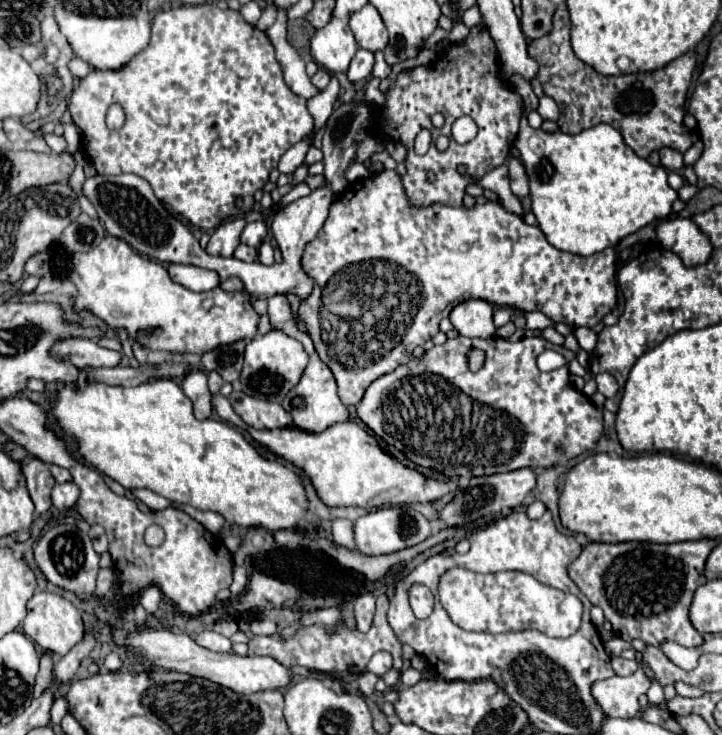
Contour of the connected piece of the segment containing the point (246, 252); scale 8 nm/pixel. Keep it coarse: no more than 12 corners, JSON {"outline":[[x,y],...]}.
{"outline":[[239,244],[233,256],[243,262],[257,260],[257,248]]}

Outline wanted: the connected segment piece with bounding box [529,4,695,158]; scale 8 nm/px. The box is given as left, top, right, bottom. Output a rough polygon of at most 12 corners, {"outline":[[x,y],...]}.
{"outline":[[569,12],[529,42],[559,130],[599,122],[639,158],[685,152],[695,54],[603,76],[573,54]]}

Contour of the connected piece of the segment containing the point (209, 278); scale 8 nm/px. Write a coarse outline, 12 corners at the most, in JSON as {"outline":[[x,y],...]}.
{"outline":[[171,264],[173,282],[193,292],[219,286],[219,274],[199,266]]}

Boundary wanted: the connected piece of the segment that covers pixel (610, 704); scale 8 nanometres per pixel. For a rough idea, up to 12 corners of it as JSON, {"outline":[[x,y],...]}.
{"outline":[[643,666],[593,684],[609,718],[633,718],[651,688]]}

